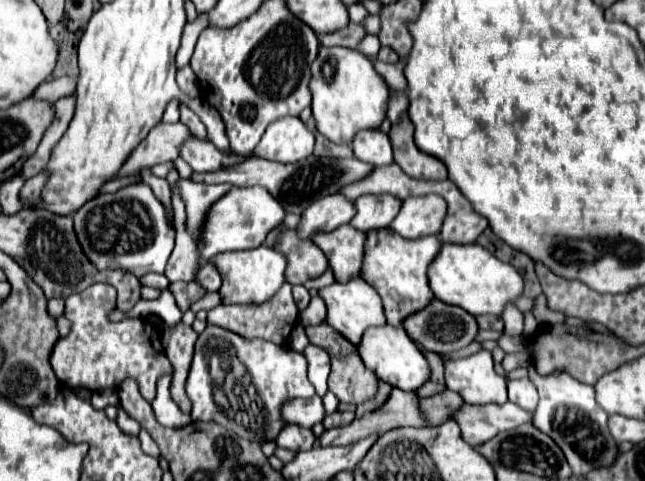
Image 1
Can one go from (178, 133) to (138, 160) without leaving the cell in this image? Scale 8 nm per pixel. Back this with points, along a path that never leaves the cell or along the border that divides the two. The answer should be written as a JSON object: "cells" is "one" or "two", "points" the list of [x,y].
{"cells":"one","points":[[159,146]]}

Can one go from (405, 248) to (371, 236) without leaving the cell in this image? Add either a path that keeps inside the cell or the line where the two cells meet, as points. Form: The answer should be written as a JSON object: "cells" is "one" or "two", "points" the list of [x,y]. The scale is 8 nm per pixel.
{"cells":"one","points":[[371,252]]}

